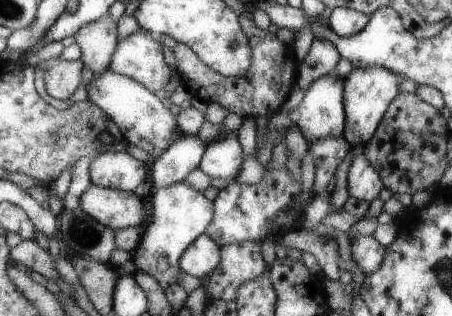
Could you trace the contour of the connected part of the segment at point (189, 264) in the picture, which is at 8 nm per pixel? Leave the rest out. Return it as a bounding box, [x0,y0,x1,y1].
[181,232,221,280]

